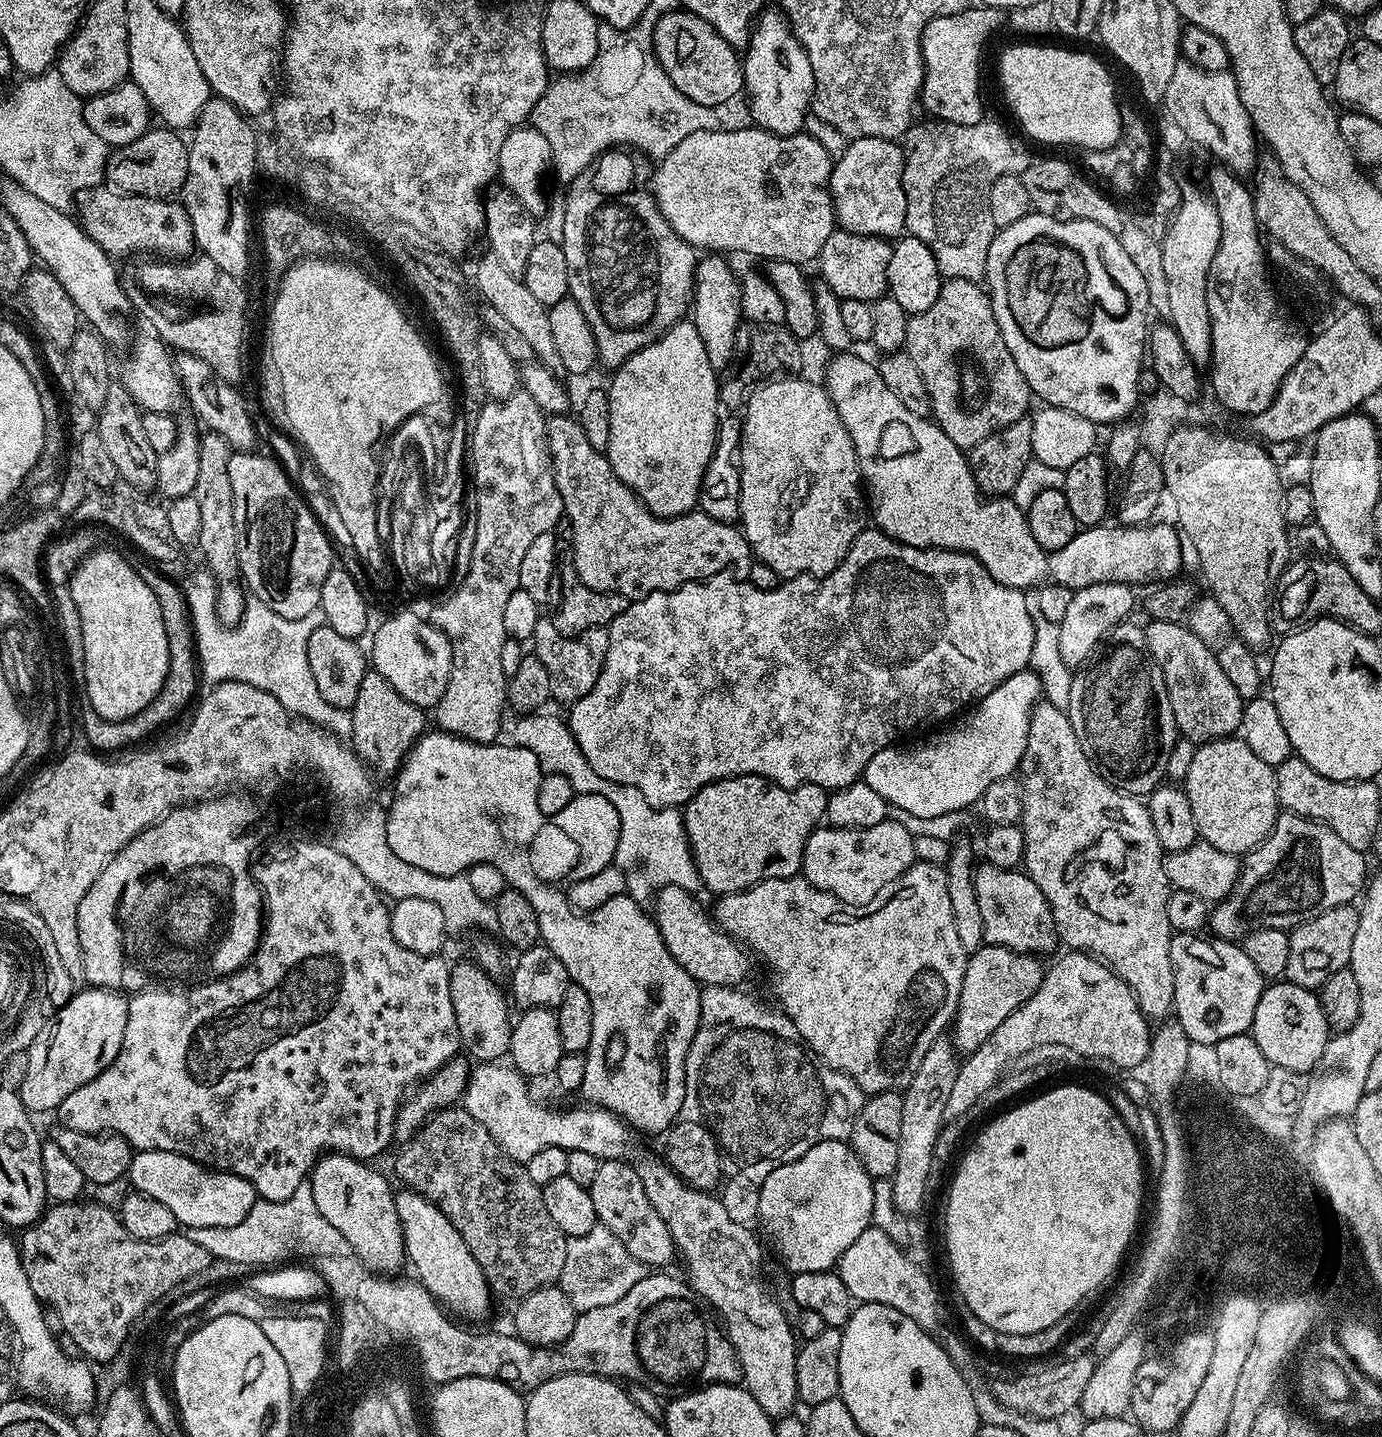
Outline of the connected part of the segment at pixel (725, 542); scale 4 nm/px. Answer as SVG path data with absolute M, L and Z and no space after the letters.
M565 414L562 416L551 416L549 415L546 420L546 435L548 437L548 455L552 461L552 477L554 478L554 482L558 486L558 494L562 494L562 502L564 503L564 516L566 520L569 520L572 523L572 556L570 556L570 562L575 566L576 573L578 574L578 578L582 578L582 582L586 582L586 586L590 586L590 590L598 590L599 592L616 592L620 596L625 596L628 601L633 600L641 600L642 598L646 598L650 594L654 594L655 592L672 592L676 588L681 588L684 584L695 584L697 580L708 580L712 576L718 576L724 573L727 573L729 570L736 570L732 568L741 568L741 570L747 569L749 565L753 563L754 553L751 548L748 547L748 539L745 538L743 531L739 527L733 526L731 524L723 524L722 522L718 522L714 518L710 518L704 512L699 510L693 510L690 512L685 512L683 516L656 516L651 512L651 510L640 501L632 490L626 485L624 485L621 480L618 478L618 474L614 474L614 470L610 466L610 462L608 461L607 455L603 452L599 452L598 450L594 450L594 446L590 446L589 440L586 439L586 434L582 434L582 426L580 425L579 419L573 418L571 420L571 415Z

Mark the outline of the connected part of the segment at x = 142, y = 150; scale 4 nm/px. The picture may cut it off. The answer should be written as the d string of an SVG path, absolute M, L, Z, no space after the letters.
M167 126L159 127L153 127L151 130L144 132L142 138L138 138L126 146L115 149L109 155L106 177L108 176L107 183L111 187L121 192L133 192L139 196L158 196L161 198L171 197L173 194L181 191L184 185L184 179L188 173L188 144L186 143L185 137L183 140L180 137L183 135L177 134L173 129Z

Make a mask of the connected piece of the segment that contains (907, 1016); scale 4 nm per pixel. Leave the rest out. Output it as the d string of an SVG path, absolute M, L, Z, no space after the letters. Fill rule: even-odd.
M917 862L912 867L907 868L900 877L888 884L882 890L878 890L875 901L871 904L847 904L836 896L816 888L803 878L793 878L790 880L761 880L753 888L746 888L743 892L730 892L719 897L714 911L714 919L721 928L730 936L736 937L737 941L749 953L761 956L768 963L768 968L772 971L772 992L780 999L779 1011L792 1019L792 1024L798 1026L802 1034L804 1043L809 1044L820 1059L824 1060L836 1072L846 1074L850 1079L856 1081L856 1085L866 1094L878 1092L895 1092L907 1089L908 1083L914 1078L918 1066L922 1066L922 1058L926 1058L926 1050L934 1046L936 1040L945 1035L946 1029L953 1023L956 1007L960 1001L960 991L962 990L962 978L968 965L968 956L963 948L962 942L958 940L957 927L954 924L954 911L951 910L950 890L947 889L948 873L943 867L936 864L923 864ZM918 968L938 968L942 974L946 974L946 982L950 988L942 988L940 996L938 992L934 996L928 996L932 992L922 992L924 996L910 996L908 994L908 980Z

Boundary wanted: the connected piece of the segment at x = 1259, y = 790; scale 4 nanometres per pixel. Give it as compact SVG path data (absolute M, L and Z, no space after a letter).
M1244 738L1209 740L1208 743L1199 745L1194 754L1194 762L1190 762L1190 770L1186 770L1182 787L1194 814L1199 839L1235 856L1247 854L1262 843L1272 833L1276 817L1282 811L1280 801L1277 800L1276 768L1258 758Z

